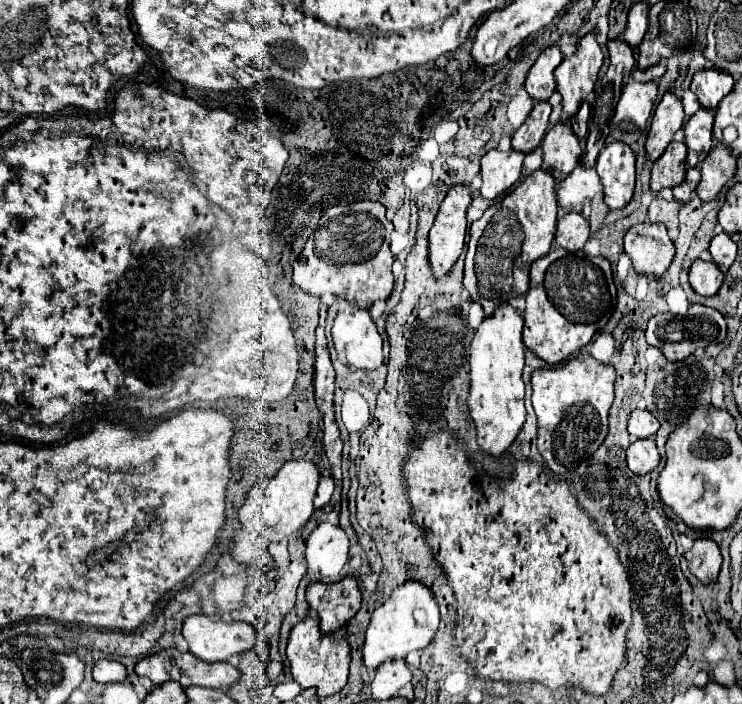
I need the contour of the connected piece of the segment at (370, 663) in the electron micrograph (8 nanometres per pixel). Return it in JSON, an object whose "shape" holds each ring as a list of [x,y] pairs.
{"shape":[[[407,581],[405,585],[397,587],[391,597],[375,609],[371,615],[371,623],[365,631],[365,645],[363,645],[363,663],[367,669],[377,669],[383,661],[391,659],[405,659],[411,651],[425,649],[439,625],[439,607],[435,603],[433,593],[419,581]]]}

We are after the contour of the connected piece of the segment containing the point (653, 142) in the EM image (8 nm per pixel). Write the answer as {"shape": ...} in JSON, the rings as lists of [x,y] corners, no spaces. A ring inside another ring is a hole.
{"shape":[[[667,91],[663,95],[661,103],[657,105],[653,121],[651,121],[651,129],[649,129],[649,137],[647,137],[649,161],[655,161],[657,157],[661,157],[665,147],[671,143],[673,133],[679,131],[683,127],[683,123],[685,123],[683,103],[675,93]]]}

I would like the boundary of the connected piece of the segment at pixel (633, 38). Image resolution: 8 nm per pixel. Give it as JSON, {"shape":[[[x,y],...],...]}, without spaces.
{"shape":[[[635,3],[629,11],[629,19],[627,19],[627,29],[623,33],[623,39],[635,49],[639,47],[639,43],[645,37],[647,31],[647,11],[649,11],[651,3]]]}

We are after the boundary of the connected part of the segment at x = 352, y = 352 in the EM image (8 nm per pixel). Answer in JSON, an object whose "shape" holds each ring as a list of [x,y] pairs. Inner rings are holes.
{"shape":[[[349,305],[333,321],[333,343],[345,361],[357,369],[373,371],[383,363],[383,337],[369,311]]]}

